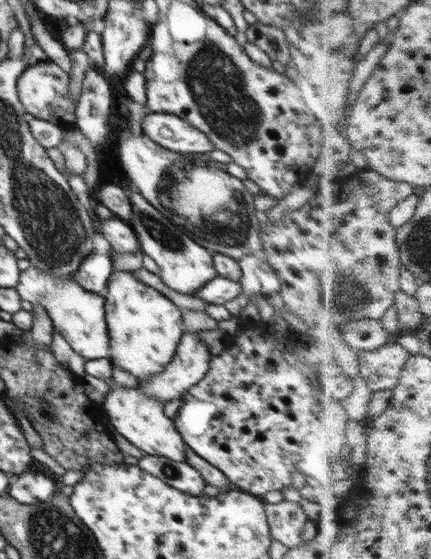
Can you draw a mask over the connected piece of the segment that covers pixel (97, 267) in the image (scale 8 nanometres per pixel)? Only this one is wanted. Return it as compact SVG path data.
M93 251L79 263L77 271L71 275L71 278L77 281L83 289L104 297L109 278L114 272L111 258Z

